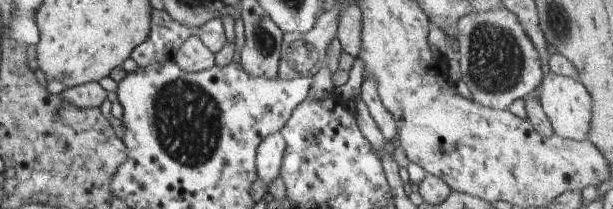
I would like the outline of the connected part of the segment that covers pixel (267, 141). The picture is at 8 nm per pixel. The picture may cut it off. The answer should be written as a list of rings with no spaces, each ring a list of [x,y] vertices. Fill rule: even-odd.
[[[279,131],[264,137],[256,149],[258,177],[260,177],[267,186],[280,175],[285,148],[285,138]]]

